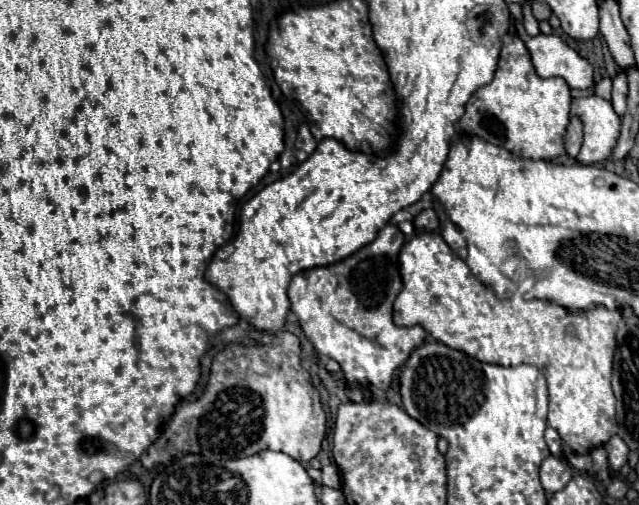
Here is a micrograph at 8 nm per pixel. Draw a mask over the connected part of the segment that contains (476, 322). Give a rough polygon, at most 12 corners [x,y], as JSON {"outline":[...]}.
{"outline":[[435,231],[399,261],[397,325],[539,367],[577,455],[617,433],[617,309],[497,299]]}

